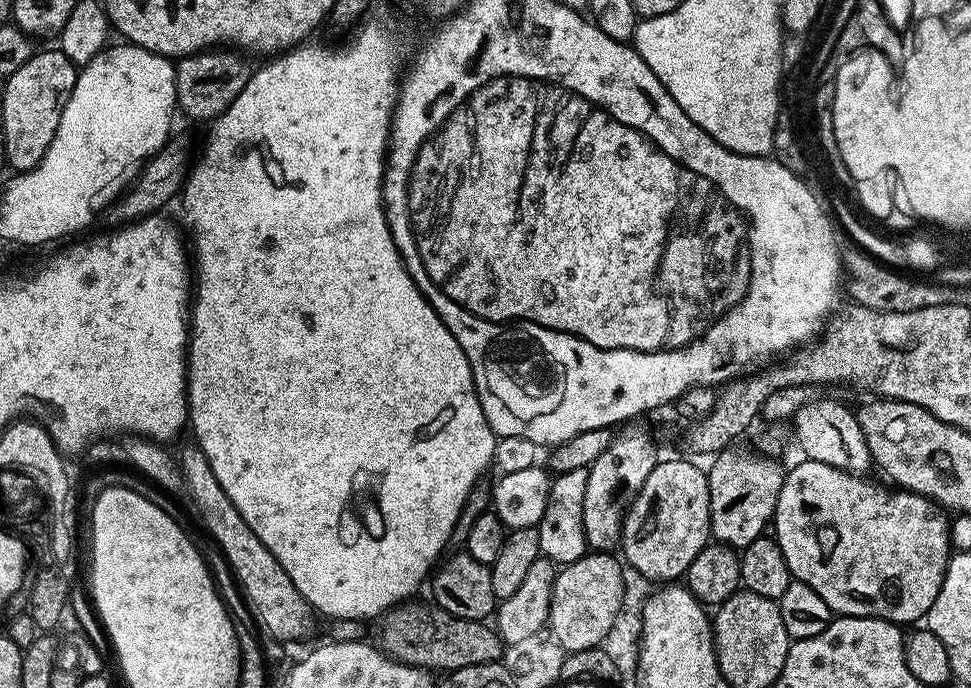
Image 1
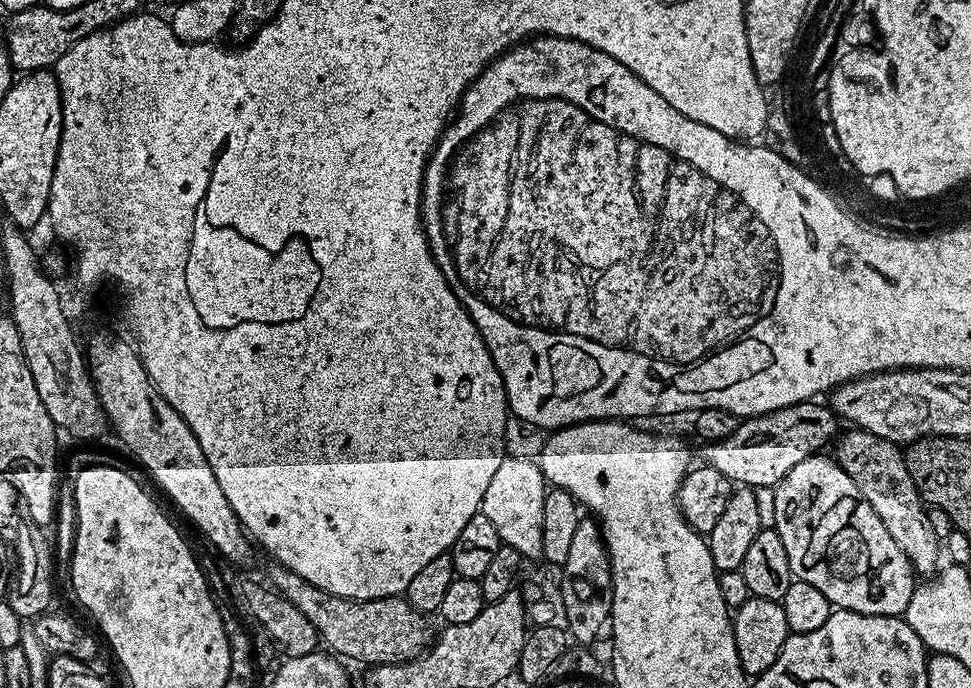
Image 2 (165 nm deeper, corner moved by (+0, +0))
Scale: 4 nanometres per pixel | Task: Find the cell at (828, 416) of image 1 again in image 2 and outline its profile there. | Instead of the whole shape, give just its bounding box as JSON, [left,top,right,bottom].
[835,427,942,578]

